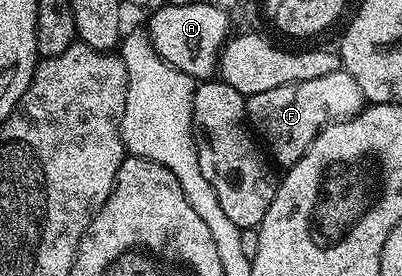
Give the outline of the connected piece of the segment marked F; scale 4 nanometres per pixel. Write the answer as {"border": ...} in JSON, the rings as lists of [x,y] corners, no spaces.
{"border":[[[338,70],[331,74],[323,74],[319,78],[307,78],[305,82],[275,86],[275,90],[263,90],[263,94],[250,96],[245,101],[245,115],[252,131],[263,141],[268,155],[274,161],[277,159],[282,166],[288,166],[299,162],[301,155],[308,150],[313,139],[326,124],[335,120],[348,120],[349,117],[357,115],[366,104],[363,90],[359,90],[359,82],[355,82],[355,78],[351,78],[349,72]]]}

